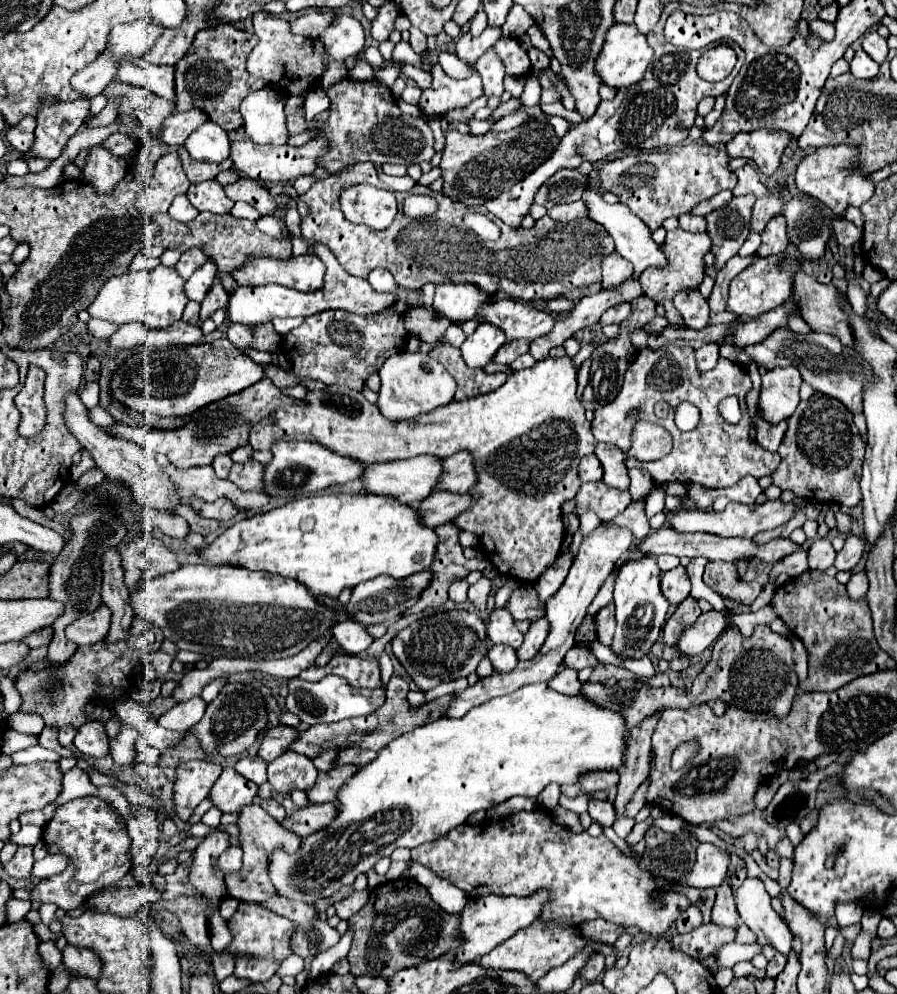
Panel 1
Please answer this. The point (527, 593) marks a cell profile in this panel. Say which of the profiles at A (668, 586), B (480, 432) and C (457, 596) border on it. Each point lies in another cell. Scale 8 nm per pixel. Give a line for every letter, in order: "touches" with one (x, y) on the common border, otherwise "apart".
A: apart
B: touches (528, 582)
C: apart

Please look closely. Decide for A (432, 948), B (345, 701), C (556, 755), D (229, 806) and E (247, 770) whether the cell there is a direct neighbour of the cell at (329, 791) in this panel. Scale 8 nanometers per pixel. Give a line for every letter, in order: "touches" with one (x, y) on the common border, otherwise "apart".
A: apart
B: apart
C: touches (343, 784)
D: apart
E: apart

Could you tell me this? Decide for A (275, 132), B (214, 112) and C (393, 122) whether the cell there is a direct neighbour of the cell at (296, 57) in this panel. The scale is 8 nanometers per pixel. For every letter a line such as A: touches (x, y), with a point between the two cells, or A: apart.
A: touches (277, 86)
B: touches (246, 62)
C: touches (296, 93)

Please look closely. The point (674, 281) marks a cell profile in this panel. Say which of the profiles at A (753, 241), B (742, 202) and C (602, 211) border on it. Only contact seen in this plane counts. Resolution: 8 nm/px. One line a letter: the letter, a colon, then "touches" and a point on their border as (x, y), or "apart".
A: apart
B: touches (708, 239)
C: touches (656, 265)

